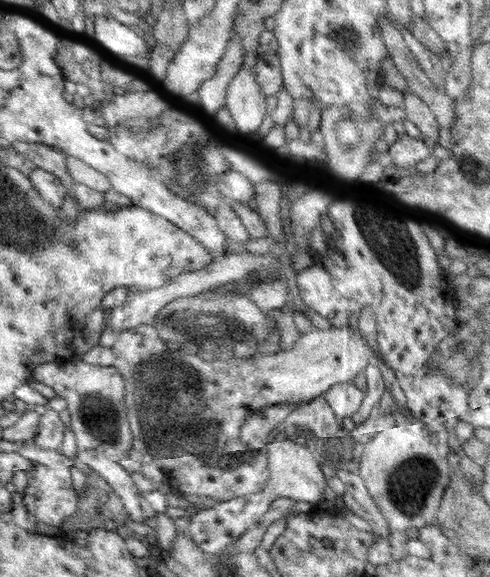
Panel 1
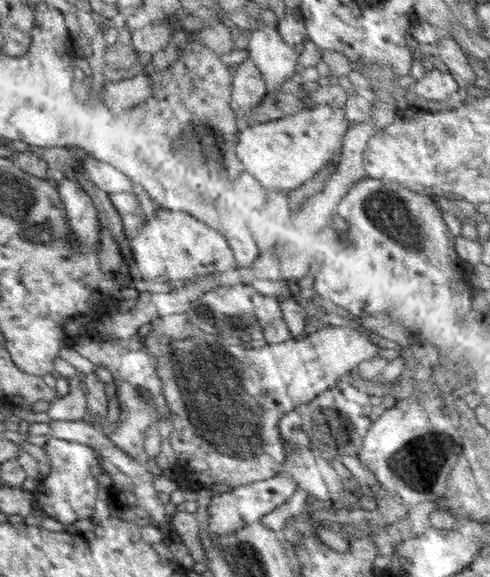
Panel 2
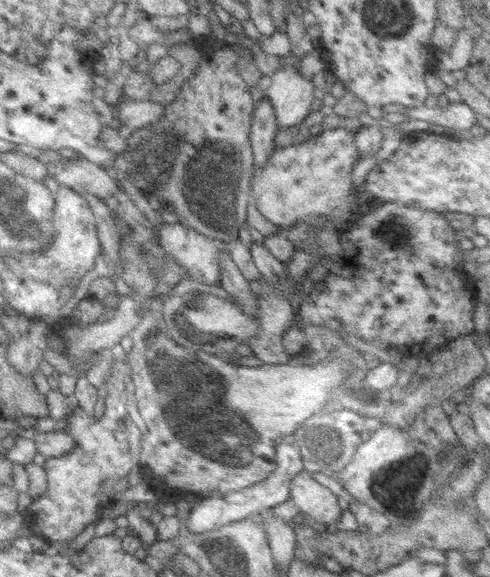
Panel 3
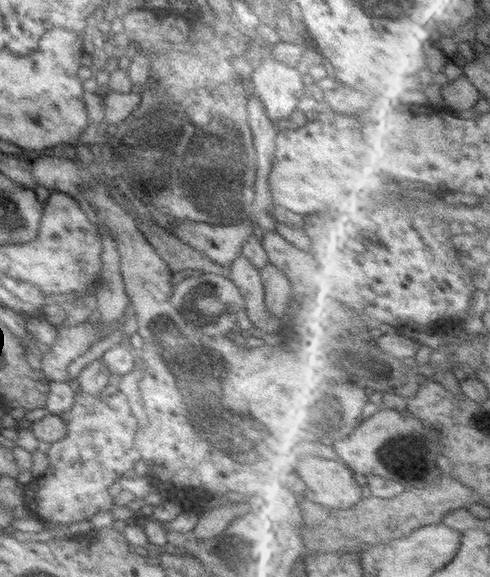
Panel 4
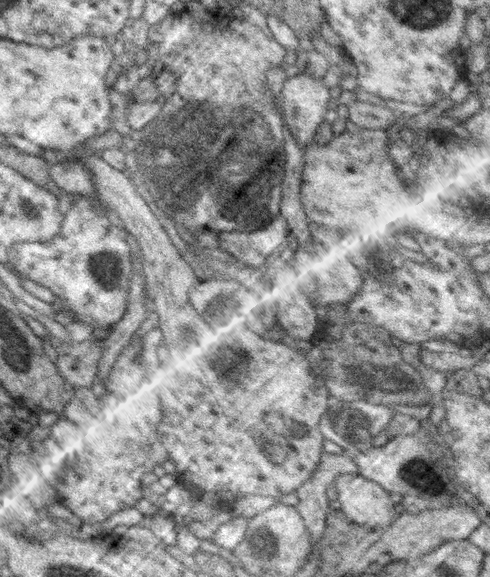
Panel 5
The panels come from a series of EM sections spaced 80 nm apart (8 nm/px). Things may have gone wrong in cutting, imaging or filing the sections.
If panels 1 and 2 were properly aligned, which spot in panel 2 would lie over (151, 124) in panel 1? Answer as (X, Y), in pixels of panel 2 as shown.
(156, 110)

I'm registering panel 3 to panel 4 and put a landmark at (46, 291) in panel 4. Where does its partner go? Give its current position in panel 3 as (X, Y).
(50, 291)

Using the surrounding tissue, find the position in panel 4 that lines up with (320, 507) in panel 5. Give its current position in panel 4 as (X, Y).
(292, 493)

